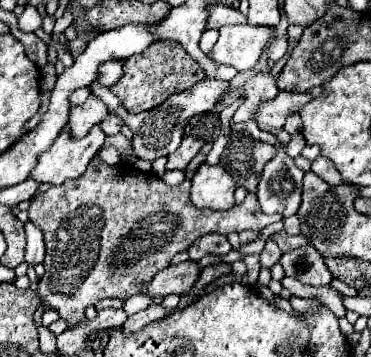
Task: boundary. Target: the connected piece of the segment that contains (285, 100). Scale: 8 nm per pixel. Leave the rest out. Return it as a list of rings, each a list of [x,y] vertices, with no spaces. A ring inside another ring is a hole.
[[[280,91],[276,95],[276,99],[268,101],[268,103],[262,103],[260,109],[256,109],[256,115],[254,115],[254,121],[258,123],[258,127],[262,131],[268,131],[268,133],[278,133],[282,127],[284,127],[284,121],[286,117],[292,113],[292,111],[298,111],[304,103],[308,103],[312,97],[308,93],[296,93],[296,95],[288,95],[288,91]]]

